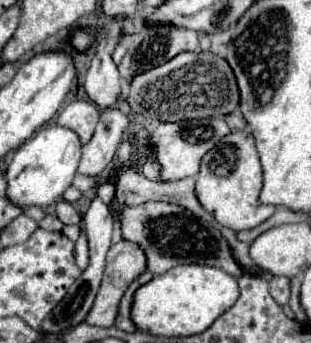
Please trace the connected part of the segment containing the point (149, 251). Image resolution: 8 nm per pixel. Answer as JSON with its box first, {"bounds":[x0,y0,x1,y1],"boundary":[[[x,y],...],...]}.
{"bounds":[119,202,245,278],"boundary":[[[145,202],[139,206],[125,206],[119,212],[123,238],[141,246],[147,258],[147,270],[153,274],[165,274],[171,266],[179,264],[205,264],[215,266],[241,278],[245,274],[243,266],[235,260],[233,248],[227,238],[207,220],[191,214],[187,208],[167,202]]]}

